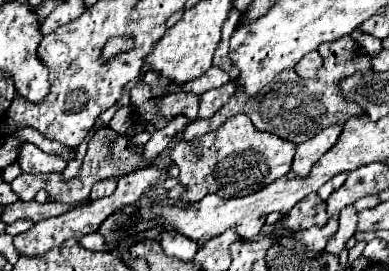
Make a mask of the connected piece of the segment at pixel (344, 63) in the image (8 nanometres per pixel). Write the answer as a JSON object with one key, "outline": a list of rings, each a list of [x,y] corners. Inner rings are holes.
{"outline":[[[345,35],[345,39],[337,39],[337,43],[321,43],[321,47],[317,51],[323,57],[323,65],[313,79],[305,81],[301,77],[295,77],[293,71],[285,71],[285,75],[279,75],[277,79],[273,79],[273,83],[269,83],[269,87],[265,87],[265,91],[259,91],[253,97],[239,91],[211,119],[191,121],[183,133],[183,139],[193,139],[193,137],[205,135],[209,131],[215,131],[219,125],[225,123],[225,119],[229,119],[237,113],[243,113],[253,121],[253,125],[257,129],[269,131],[269,133],[279,135],[293,143],[303,143],[309,137],[321,133],[331,123],[345,123],[351,115],[361,115],[363,109],[357,103],[347,103],[341,97],[337,81],[343,77],[349,77],[351,73],[373,71],[369,65],[367,51],[363,47],[359,47],[349,35]]]}

